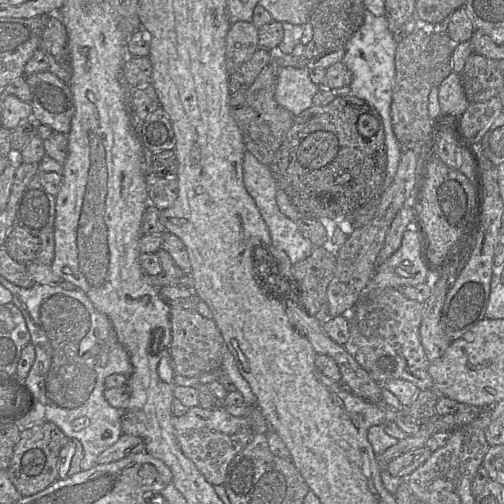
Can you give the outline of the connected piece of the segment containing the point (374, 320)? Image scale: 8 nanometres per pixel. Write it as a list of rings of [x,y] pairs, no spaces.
[[[385,288],[374,297],[358,301],[355,315],[349,319],[350,334],[346,351],[367,371],[376,382],[390,379],[406,379],[419,390],[431,390],[434,386],[429,373],[431,363],[425,354],[419,332],[424,303],[407,298],[397,288]]]

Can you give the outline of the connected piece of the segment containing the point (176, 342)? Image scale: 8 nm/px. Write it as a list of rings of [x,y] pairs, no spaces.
[[[171,308],[172,341],[170,354],[176,374],[199,377],[204,373],[222,370],[227,344],[213,319],[207,319],[196,309]]]

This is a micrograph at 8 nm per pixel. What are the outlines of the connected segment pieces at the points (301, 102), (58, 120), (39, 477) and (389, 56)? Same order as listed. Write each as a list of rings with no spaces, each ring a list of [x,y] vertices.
[[[280,68],[275,89],[275,100],[294,116],[313,105],[313,97],[319,86],[310,79],[310,71],[305,68]]]
[[[50,71],[24,75],[31,90],[32,119],[68,135],[75,113],[68,84]]]
[[[49,421],[36,422],[20,430],[20,437],[14,447],[7,474],[22,497],[34,495],[58,480],[58,457],[69,438],[59,427]]]
[[[369,10],[365,11],[364,23],[348,41],[341,61],[352,75],[350,87],[351,95],[367,101],[379,113],[384,125],[385,148],[387,155],[386,174],[383,190],[386,190],[395,177],[400,160],[400,143],[392,128],[391,102],[395,85],[395,54],[398,43],[394,40],[388,28],[386,16],[375,16]]]

